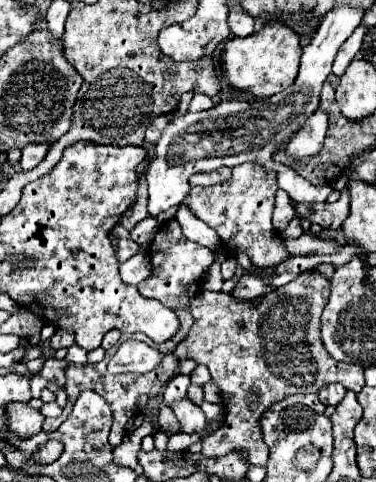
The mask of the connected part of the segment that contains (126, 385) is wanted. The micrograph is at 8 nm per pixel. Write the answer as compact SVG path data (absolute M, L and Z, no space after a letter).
M122 334L119 344L110 348L110 350L106 350L102 362L98 362L98 364L68 364L68 366L66 366L66 384L64 384L64 390L66 390L66 394L68 394L68 404L64 406L62 416L58 416L58 418L46 418L46 420L44 420L44 426L42 426L44 432L54 432L54 430L66 420L66 416L70 414L70 410L72 410L76 398L80 396L80 392L84 392L84 390L94 390L94 392L98 392L98 394L110 404L112 414L114 414L114 424L112 424L112 430L110 430L110 444L112 444L114 448L116 448L118 444L122 444L122 438L124 438L124 432L126 432L126 424L128 424L128 420L132 420L132 418L136 416L138 398L140 398L142 394L148 394L148 396L152 396L152 398L158 396L160 390L164 388L164 384L178 374L178 358L172 356L172 354L166 354L166 356L162 358L160 366L158 366L156 370L152 370L150 374L110 374L110 372L106 370L108 360L114 356L123 340L131 337L132 336Z

